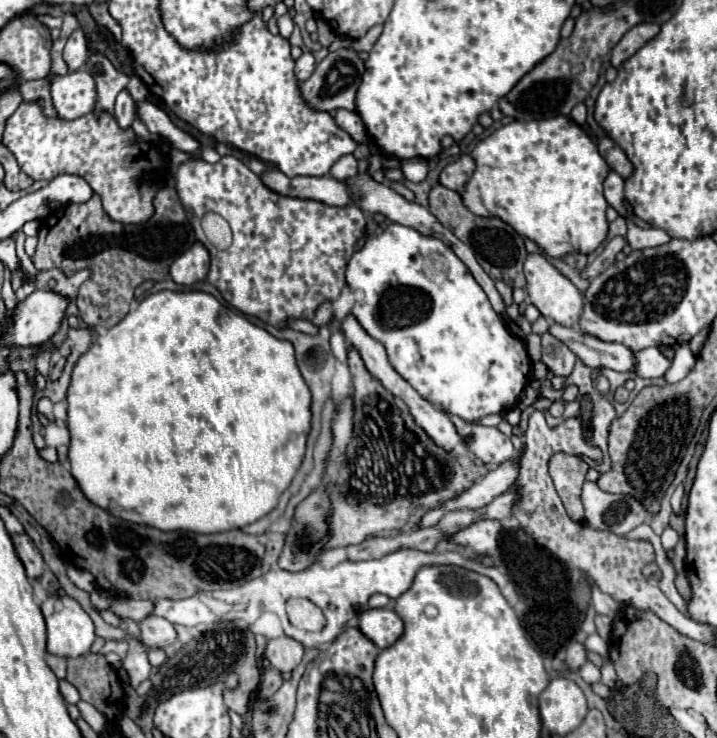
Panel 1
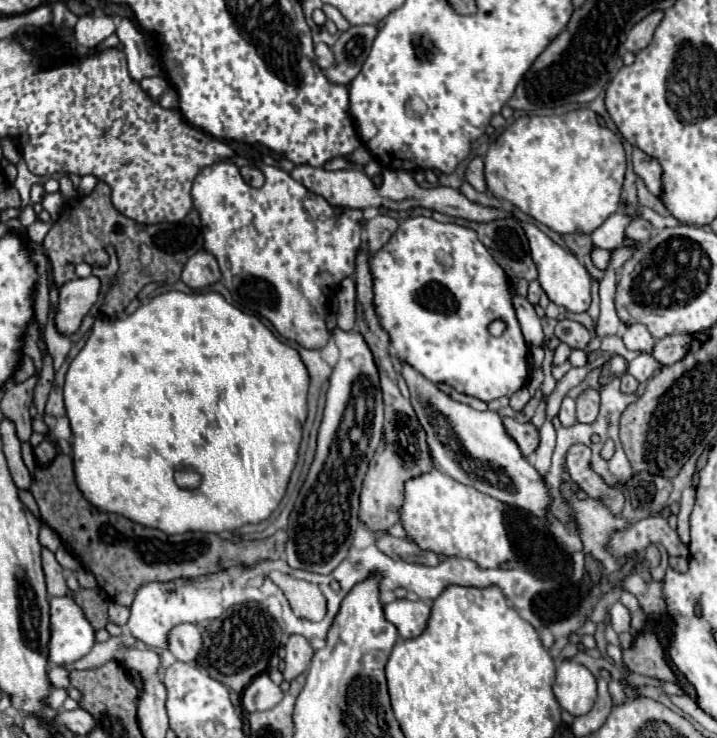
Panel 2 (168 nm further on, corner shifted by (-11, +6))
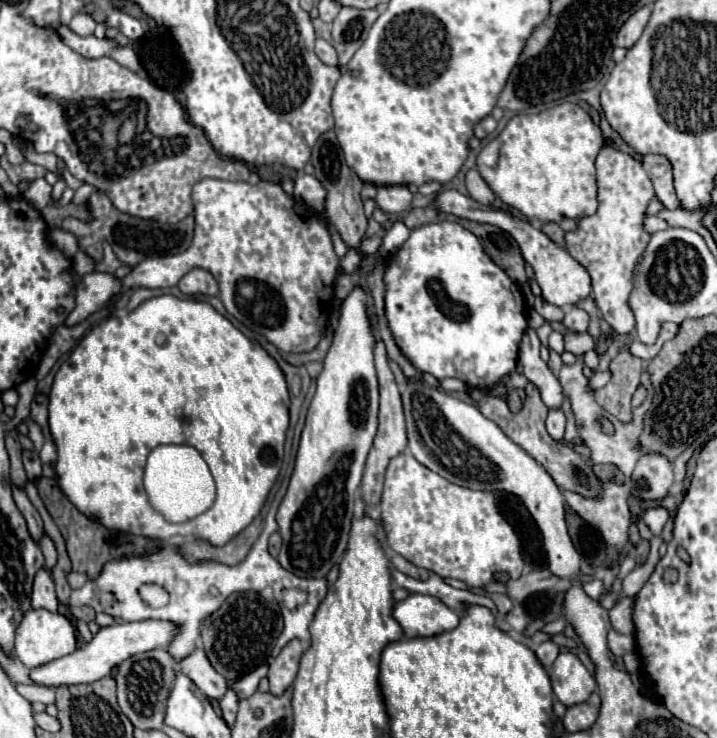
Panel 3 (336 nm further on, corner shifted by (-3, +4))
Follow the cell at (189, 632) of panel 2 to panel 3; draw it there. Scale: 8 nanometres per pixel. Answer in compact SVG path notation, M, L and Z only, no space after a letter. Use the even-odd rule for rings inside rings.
M195 651L193 655L189 655L187 659L181 661L181 667L187 671L187 677L209 697L209 699L217 699L221 701L221 697L225 695L225 691L229 689L227 679L223 679L223 675L219 675L207 655L203 651Z

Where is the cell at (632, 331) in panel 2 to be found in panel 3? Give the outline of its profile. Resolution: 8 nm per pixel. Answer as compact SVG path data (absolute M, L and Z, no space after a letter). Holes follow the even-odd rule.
M605 143L595 161L597 169L597 199L599 209L595 215L577 221L577 229L565 233L567 251L587 267L593 279L593 297L603 313L603 319L615 333L627 335L635 329L635 317L627 303L633 291L633 275L651 235L643 229L647 205L655 197L651 179L647 177L641 161L613 149Z

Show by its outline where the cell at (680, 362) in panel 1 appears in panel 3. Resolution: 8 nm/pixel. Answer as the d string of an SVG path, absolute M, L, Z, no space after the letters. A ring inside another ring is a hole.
M593 371L593 375L589 377L589 383L587 383L587 389L589 389L589 391L597 391L597 389L601 389L609 379L611 379L611 373L609 373L609 371Z

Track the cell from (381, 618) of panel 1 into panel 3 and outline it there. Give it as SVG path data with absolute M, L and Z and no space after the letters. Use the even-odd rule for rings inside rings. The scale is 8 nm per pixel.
M409 595L397 601L393 617L407 637L431 637L459 625L459 615L431 595Z

